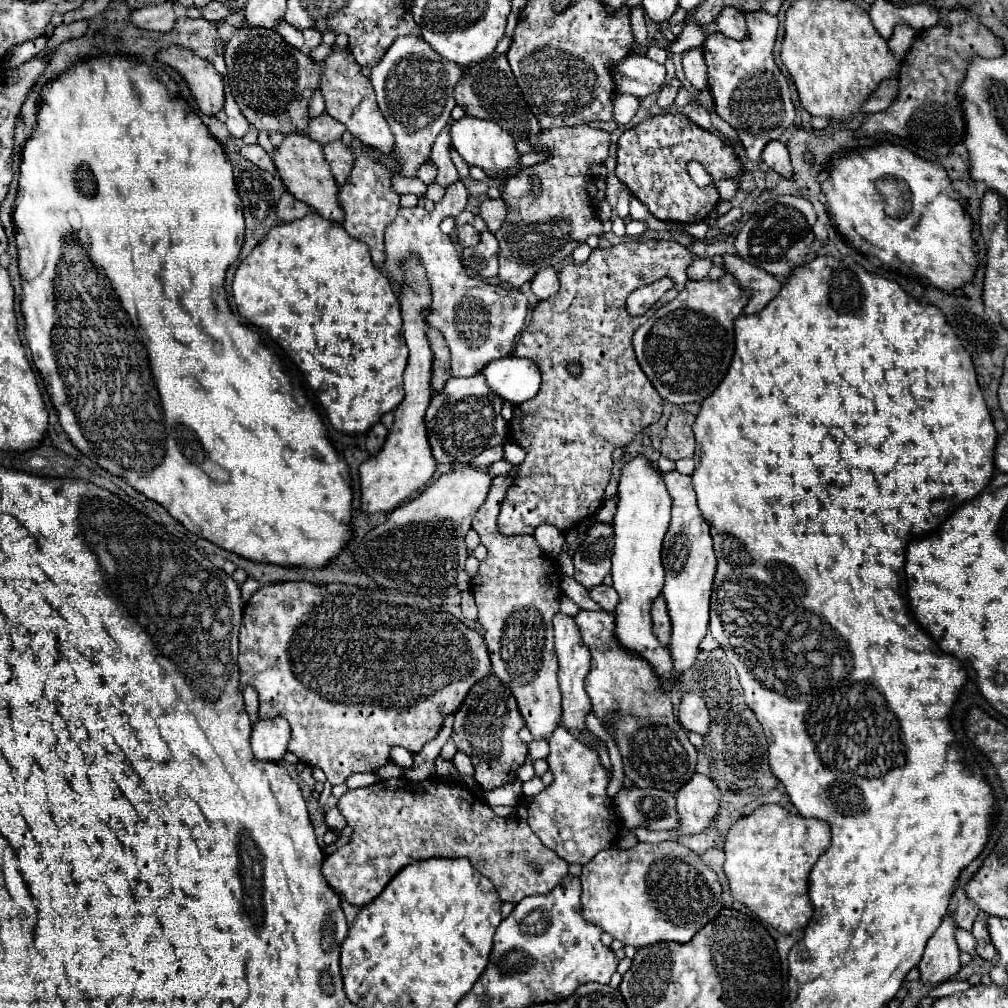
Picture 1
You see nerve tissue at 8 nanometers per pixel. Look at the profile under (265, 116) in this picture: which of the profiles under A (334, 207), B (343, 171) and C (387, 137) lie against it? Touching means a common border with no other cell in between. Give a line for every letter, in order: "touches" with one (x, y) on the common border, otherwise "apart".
A: touches (293, 132)
B: apart
C: touches (321, 75)

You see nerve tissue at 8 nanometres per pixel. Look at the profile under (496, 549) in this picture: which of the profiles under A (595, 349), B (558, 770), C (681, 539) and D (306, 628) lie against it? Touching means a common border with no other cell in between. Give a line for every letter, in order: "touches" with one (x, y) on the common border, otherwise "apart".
A: touches (498, 515)
B: touches (553, 731)
C: apart
D: touches (487, 653)

